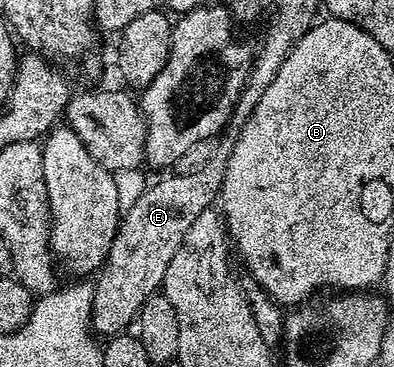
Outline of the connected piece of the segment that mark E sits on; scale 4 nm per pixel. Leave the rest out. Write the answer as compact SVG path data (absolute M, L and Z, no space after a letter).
M223 141L219 157L210 154L209 159L193 171L172 172L171 177L161 178L156 185L148 184L137 203L122 214L109 255L103 260L103 267L94 278L96 281L93 281L95 294L91 300L91 327L100 338L124 332L127 324L138 318L144 303L160 292L165 271L169 271L169 263L173 255L177 255L177 247L181 247L189 227L193 227L193 219L197 219L201 211L212 208L222 194L227 174L223 168L223 157L232 155L231 141Z

